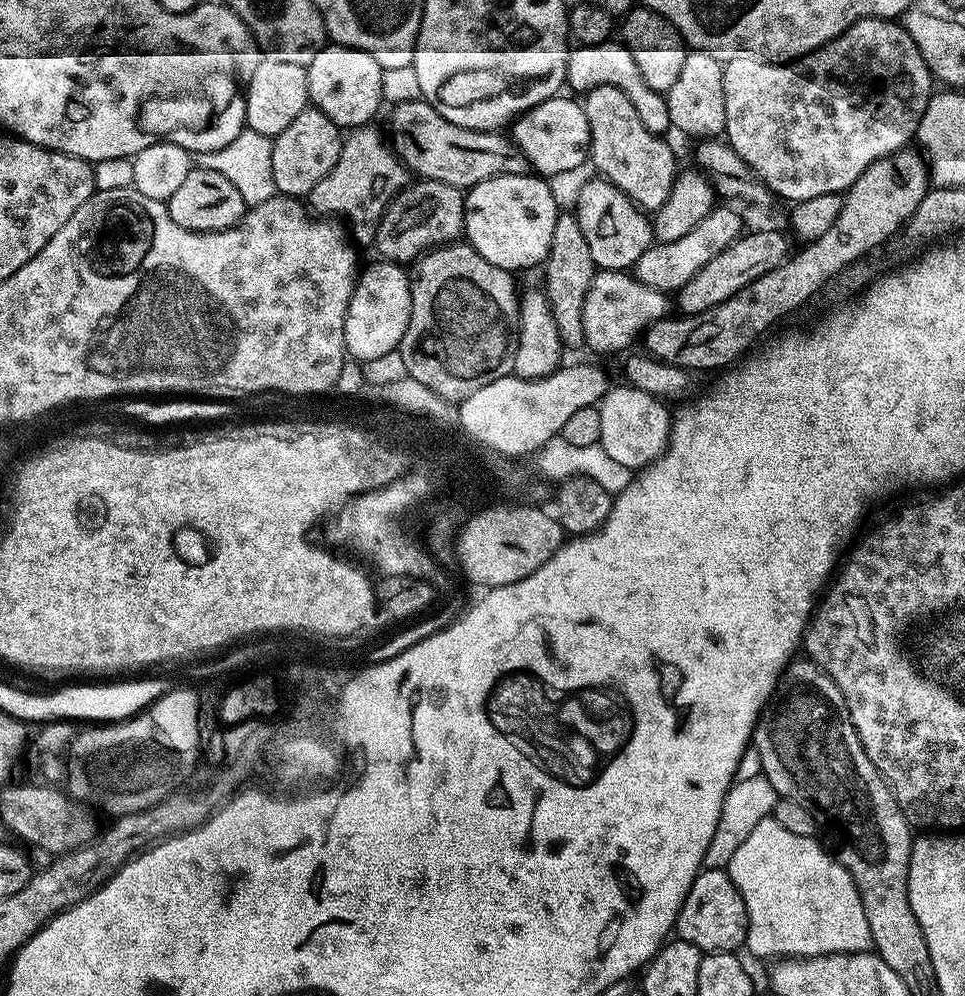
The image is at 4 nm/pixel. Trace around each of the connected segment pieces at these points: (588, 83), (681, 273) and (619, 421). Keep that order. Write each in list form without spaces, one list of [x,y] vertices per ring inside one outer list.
[[[620,42],[612,43],[581,43],[576,46],[580,48],[574,49],[568,56],[569,82],[574,87],[580,88],[579,90],[586,90],[598,84],[609,84],[618,90],[622,90],[622,94],[626,94],[626,98],[630,98],[630,106],[634,106],[634,110],[640,119],[640,124],[646,126],[646,130],[657,134],[667,133],[670,128],[667,99],[650,86],[646,86],[642,74],[638,74],[638,66],[634,66],[634,58],[628,48],[624,47],[623,43]]]
[[[726,204],[720,207],[724,212],[724,224],[720,224],[720,240],[704,238],[704,236],[700,236],[700,240],[696,240],[696,227],[691,225],[678,238],[656,244],[655,242],[651,243],[635,257],[633,263],[633,266],[635,266],[632,272],[636,279],[664,292],[682,288],[710,258],[716,256],[722,249],[728,248],[733,241],[743,235],[744,226],[742,226],[742,218],[735,211],[735,207]]]
[[[623,387],[614,389],[612,397],[607,397],[608,405],[602,408],[598,444],[622,467],[632,470],[635,464],[647,465],[663,453],[670,428],[670,412],[668,416],[667,410],[660,405],[663,403],[648,392]]]

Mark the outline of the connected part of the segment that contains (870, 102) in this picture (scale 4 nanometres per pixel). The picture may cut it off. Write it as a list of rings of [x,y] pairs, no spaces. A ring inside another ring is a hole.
[[[892,18],[853,19],[839,34],[833,35],[827,42],[821,43],[820,47],[803,53],[791,62],[766,62],[765,57],[745,48],[726,48],[721,56],[724,57],[718,60],[718,99],[722,105],[722,132],[724,128],[726,143],[736,151],[738,158],[742,158],[742,162],[746,162],[752,175],[769,193],[776,195],[777,192],[784,200],[800,200],[803,196],[818,191],[831,176],[836,176],[843,168],[850,167],[859,158],[860,152],[874,152],[870,154],[878,156],[892,155],[890,153],[900,149],[911,138],[915,128],[917,131],[934,94],[931,70],[919,56],[918,48],[914,46],[903,23]]]

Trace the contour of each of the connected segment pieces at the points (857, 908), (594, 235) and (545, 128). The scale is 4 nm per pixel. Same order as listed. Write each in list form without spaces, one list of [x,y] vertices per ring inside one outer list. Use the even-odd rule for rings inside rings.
[[[773,818],[758,822],[754,830],[726,860],[726,871],[742,902],[746,917],[748,948],[756,956],[811,958],[825,954],[866,952],[872,948],[870,926],[862,910],[856,883],[827,847],[812,836],[799,836]]]
[[[595,179],[586,181],[576,196],[576,224],[593,265],[600,270],[616,270],[623,265],[620,264],[623,260],[631,261],[649,243],[648,220],[640,213],[643,211],[608,180]]]
[[[552,96],[549,100],[544,100],[541,104],[536,104],[533,108],[528,108],[512,124],[510,139],[518,149],[521,156],[529,165],[532,164],[537,173],[544,178],[552,178],[555,172],[564,172],[567,168],[572,168],[582,160],[582,149],[588,143],[588,123],[584,117],[584,109],[579,99],[571,100],[568,96]]]

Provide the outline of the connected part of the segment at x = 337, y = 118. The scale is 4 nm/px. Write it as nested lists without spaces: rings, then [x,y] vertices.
[[[329,43],[329,48],[317,47],[308,64],[304,68],[304,82],[308,88],[308,99],[311,107],[317,108],[326,118],[330,118],[337,126],[360,126],[364,120],[376,108],[376,103],[381,103],[382,95],[380,88],[380,73],[382,64],[379,64],[377,57],[371,52],[363,52],[357,48],[346,48],[343,44]]]

